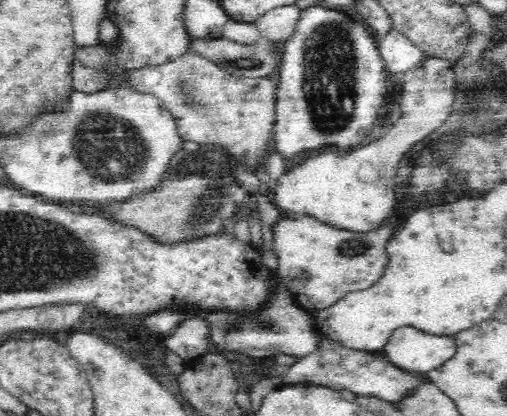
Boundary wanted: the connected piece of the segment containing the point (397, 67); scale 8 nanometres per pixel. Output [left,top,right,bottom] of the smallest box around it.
[377,28,427,76]

